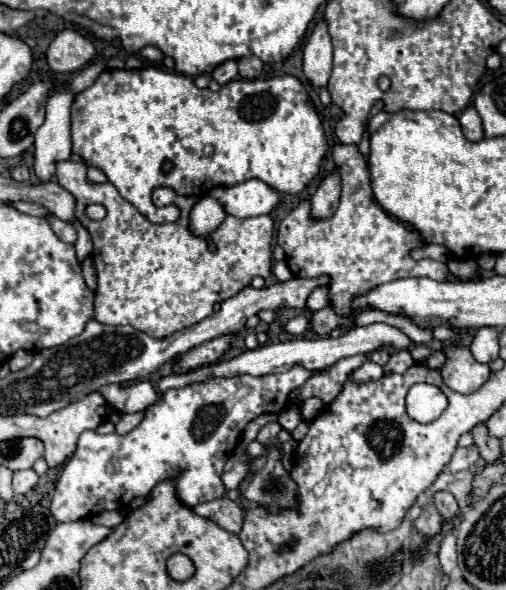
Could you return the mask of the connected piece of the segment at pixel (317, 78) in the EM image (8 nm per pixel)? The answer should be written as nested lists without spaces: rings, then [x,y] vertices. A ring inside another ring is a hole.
[[[319,22],[303,52],[303,72],[313,86],[327,86],[333,68],[333,48],[327,24]]]

